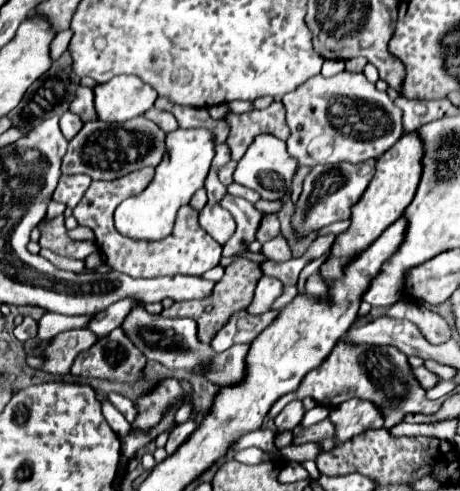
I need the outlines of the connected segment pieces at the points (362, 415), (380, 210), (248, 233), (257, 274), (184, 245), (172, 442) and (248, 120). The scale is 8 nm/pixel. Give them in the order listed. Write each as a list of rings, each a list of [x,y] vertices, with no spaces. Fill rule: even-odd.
[[[349,399],[329,411],[329,419],[335,425],[335,445],[359,435],[367,429],[383,427],[383,415],[369,401]]]
[[[411,131],[411,133],[405,133],[383,157],[377,159],[375,177],[371,179],[367,193],[363,193],[363,201],[359,201],[359,205],[355,205],[355,209],[353,209],[351,227],[345,233],[337,235],[337,239],[331,247],[329,259],[319,269],[319,273],[325,281],[341,277],[343,265],[347,261],[351,261],[351,255],[355,257],[355,253],[363,251],[365,245],[375,241],[375,237],[379,237],[379,233],[383,233],[383,229],[387,229],[391,223],[397,221],[399,215],[403,215],[403,209],[407,209],[407,205],[411,203],[411,199],[417,191],[421,171],[423,171],[423,163],[421,163],[423,155],[425,155],[423,141],[417,131]]]
[[[228,193],[220,204],[231,212],[235,223],[237,223],[235,235],[223,247],[223,257],[235,257],[235,255],[243,253],[243,251],[247,251],[249,245],[255,241],[255,233],[259,229],[259,223],[261,223],[263,215],[253,207],[253,203],[243,201],[243,199]]]
[[[239,257],[239,259],[235,259],[231,265],[225,267],[225,275],[223,275],[223,279],[215,285],[211,297],[207,297],[207,299],[203,299],[203,301],[199,299],[199,301],[173,303],[169,309],[163,309],[161,315],[163,315],[163,317],[191,317],[191,319],[195,319],[197,325],[199,325],[199,341],[207,341],[207,343],[209,343],[209,341],[217,335],[217,331],[231,319],[233,313],[245,309],[245,307],[251,303],[255,285],[257,285],[257,281],[259,281],[261,277],[263,277],[263,271],[261,271],[261,265],[259,265],[259,263]],[[207,305],[213,307],[211,313],[205,313],[205,307],[207,307]]]
[[[147,167],[135,173],[129,173],[127,177],[113,179],[113,181],[93,181],[89,189],[85,191],[83,199],[73,209],[73,217],[79,221],[79,225],[85,225],[93,229],[97,249],[105,255],[105,263],[111,267],[111,271],[121,271],[129,277],[159,277],[159,275],[203,275],[205,271],[213,269],[221,259],[221,245],[213,241],[209,233],[205,233],[199,225],[199,211],[191,206],[182,206],[176,216],[175,227],[171,235],[163,237],[161,241],[137,241],[121,235],[113,225],[113,211],[117,205],[131,197],[139,195],[153,179],[155,169]]]
[[[187,421],[187,423],[183,423],[183,425],[177,425],[177,427],[171,431],[169,441],[167,441],[167,445],[165,445],[167,455],[173,455],[173,453],[177,451],[177,447],[179,447],[185,439],[189,439],[189,435],[191,435],[195,429],[197,429],[197,423],[193,423],[193,421]]]
[[[273,101],[267,109],[263,111],[249,111],[243,115],[237,113],[229,113],[227,115],[227,123],[231,127],[227,145],[231,149],[231,159],[239,161],[247,147],[251,145],[251,141],[261,135],[261,133],[269,133],[281,141],[287,139],[287,121],[285,121],[285,109],[281,101]]]

